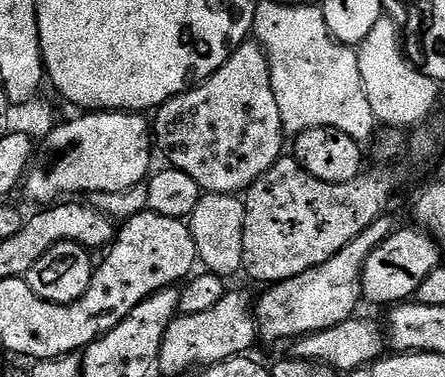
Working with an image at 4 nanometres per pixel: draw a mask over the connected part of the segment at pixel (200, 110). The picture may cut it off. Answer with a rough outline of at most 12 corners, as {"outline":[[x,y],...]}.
{"outline":[[261,44],[164,102],[152,136],[203,193],[282,159]]}

